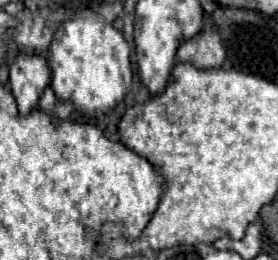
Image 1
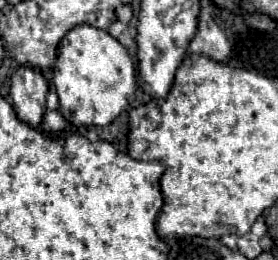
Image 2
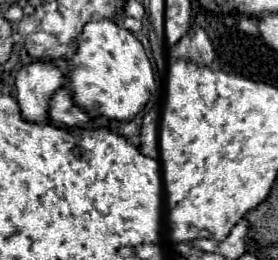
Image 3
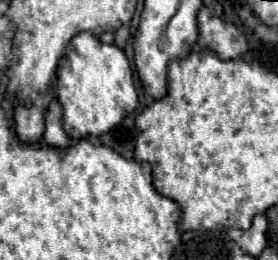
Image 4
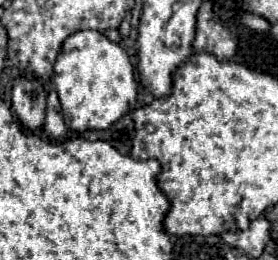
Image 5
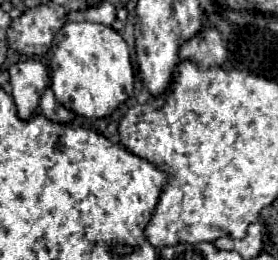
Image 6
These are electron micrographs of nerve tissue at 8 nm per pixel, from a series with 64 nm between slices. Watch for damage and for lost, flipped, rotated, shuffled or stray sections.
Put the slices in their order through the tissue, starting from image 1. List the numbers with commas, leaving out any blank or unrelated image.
1, 6, 3, 2, 5, 4

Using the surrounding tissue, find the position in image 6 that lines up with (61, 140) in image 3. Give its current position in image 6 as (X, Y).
(46, 141)

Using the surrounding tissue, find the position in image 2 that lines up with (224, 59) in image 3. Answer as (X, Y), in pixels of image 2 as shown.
(241, 58)

